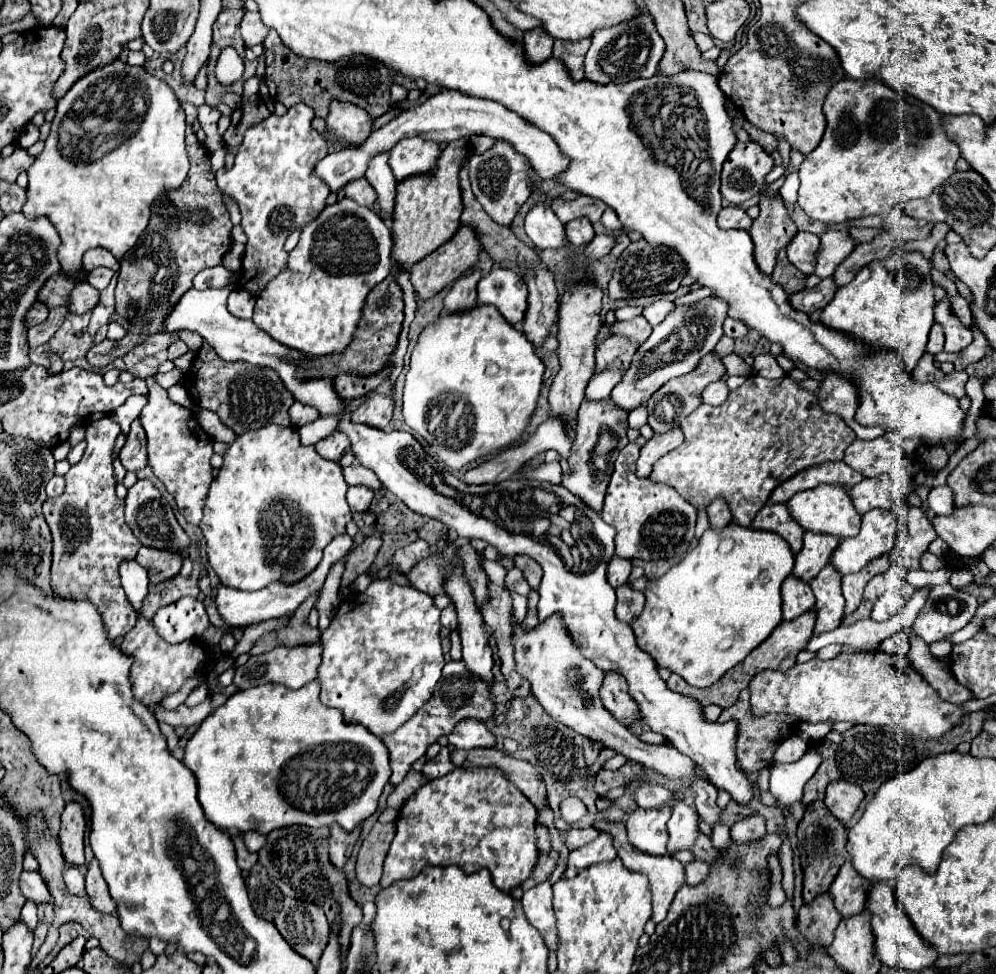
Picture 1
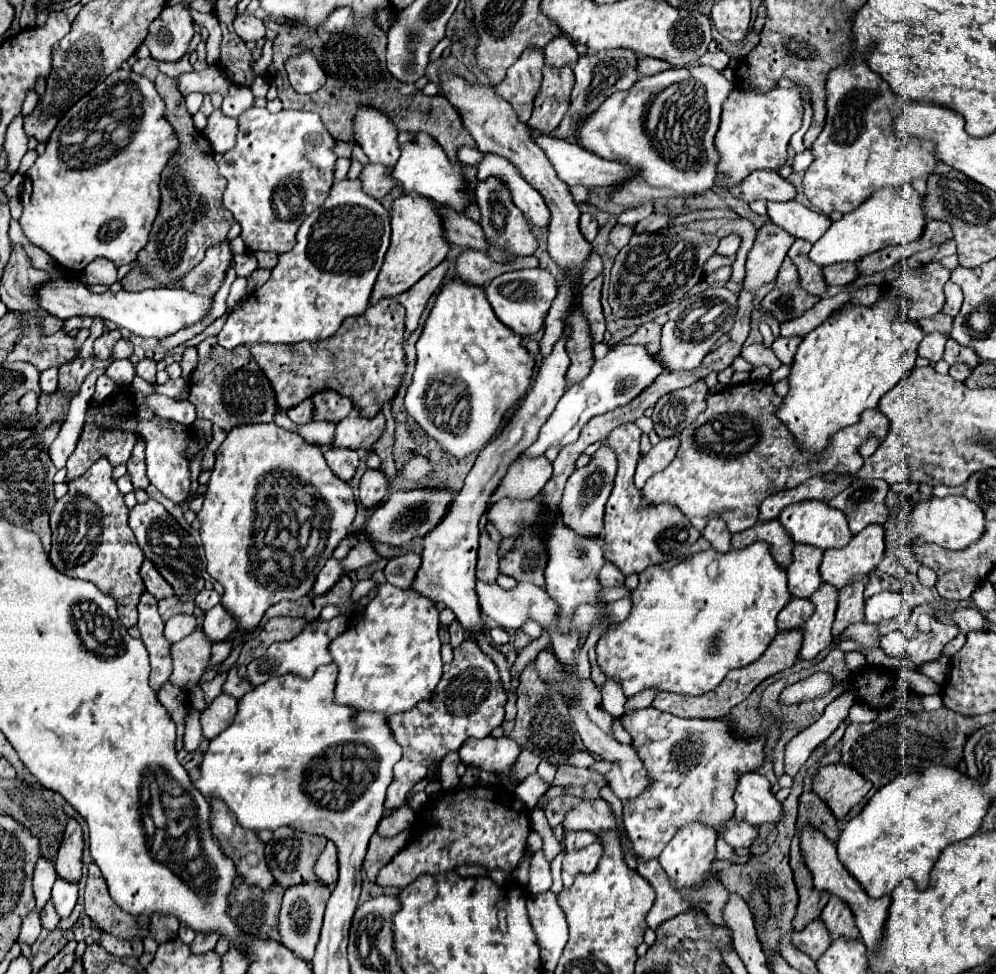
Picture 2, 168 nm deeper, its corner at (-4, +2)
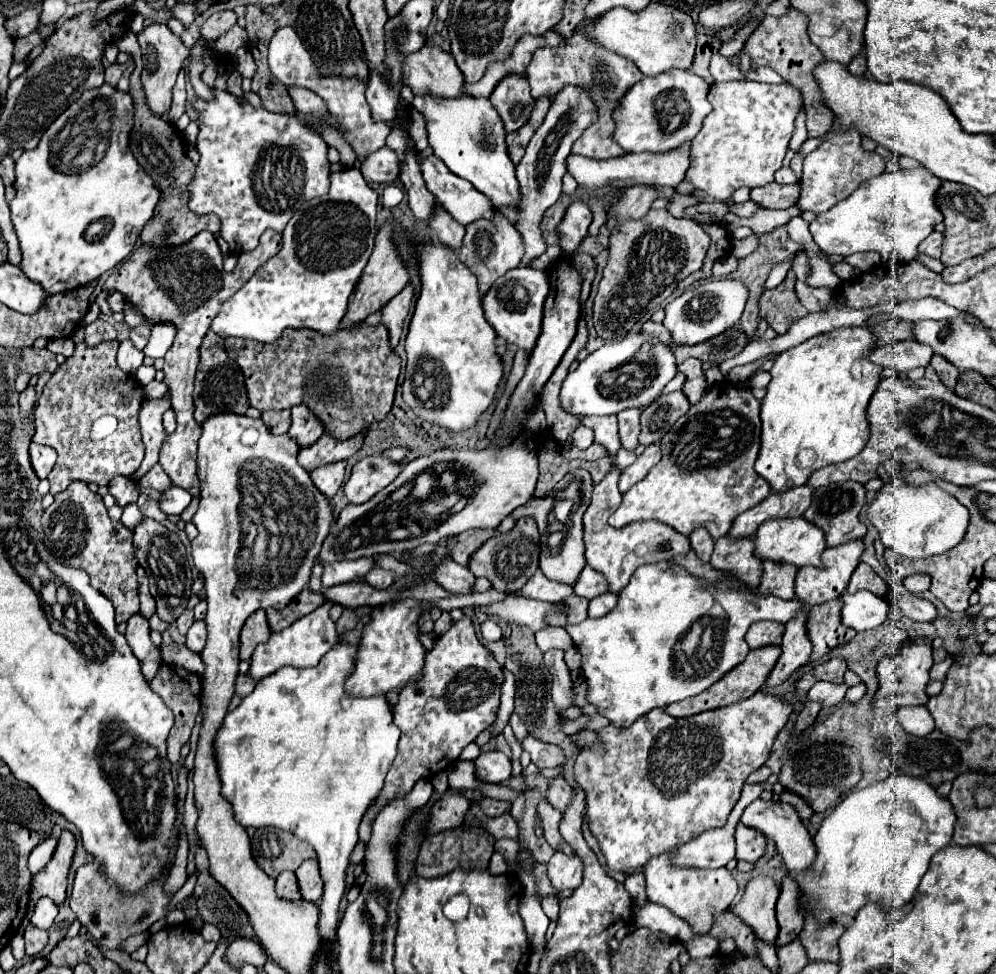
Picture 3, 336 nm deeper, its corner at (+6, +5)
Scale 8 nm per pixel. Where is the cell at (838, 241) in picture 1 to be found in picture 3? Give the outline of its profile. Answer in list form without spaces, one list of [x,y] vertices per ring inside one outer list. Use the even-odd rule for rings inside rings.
[[[927,168],[883,172],[865,180],[849,198],[835,204],[829,212],[817,214],[809,224],[813,242],[825,254],[849,256],[855,252],[879,252],[885,260],[913,260],[917,246],[943,222],[943,214],[935,204],[941,180]]]

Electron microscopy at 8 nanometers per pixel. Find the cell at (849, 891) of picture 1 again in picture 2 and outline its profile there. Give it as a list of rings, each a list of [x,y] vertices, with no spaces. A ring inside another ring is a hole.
[[[831,895],[829,903],[825,905],[825,909],[821,913],[821,919],[827,923],[829,933],[833,935],[833,939],[843,937],[843,935],[845,937],[857,937],[859,935],[849,905],[843,903],[843,899],[839,899],[835,895]]]

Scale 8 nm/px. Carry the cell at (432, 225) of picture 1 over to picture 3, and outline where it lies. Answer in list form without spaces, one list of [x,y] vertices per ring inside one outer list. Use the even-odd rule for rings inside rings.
[[[391,222],[383,224],[377,238],[375,238],[375,248],[373,248],[373,254],[361,274],[361,280],[357,282],[357,288],[353,292],[353,296],[349,298],[349,310],[347,314],[343,316],[339,328],[351,328],[351,326],[357,326],[361,324],[369,314],[381,310],[393,296],[397,296],[409,282],[409,274],[407,274],[407,268],[401,264],[401,258],[397,256],[395,248],[393,248],[393,242],[391,242]]]

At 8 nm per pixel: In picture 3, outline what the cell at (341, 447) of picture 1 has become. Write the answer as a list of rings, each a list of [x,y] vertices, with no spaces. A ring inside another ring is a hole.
[[[345,460],[337,462],[337,464],[327,464],[325,468],[317,468],[311,472],[311,480],[315,484],[315,488],[327,498],[331,500],[339,486],[343,484],[343,474],[345,474]]]

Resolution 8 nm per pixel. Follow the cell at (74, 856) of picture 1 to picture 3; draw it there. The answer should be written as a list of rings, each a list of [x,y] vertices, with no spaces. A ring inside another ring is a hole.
[[[65,830],[59,838],[59,844],[57,844],[57,850],[55,850],[51,862],[41,872],[37,872],[33,876],[33,884],[31,884],[31,892],[29,892],[29,906],[27,906],[23,926],[29,922],[29,916],[33,914],[33,908],[39,898],[47,896],[57,906],[63,904],[65,888],[67,888],[67,874],[69,874],[69,866],[73,860],[73,852],[75,852],[75,836]]]

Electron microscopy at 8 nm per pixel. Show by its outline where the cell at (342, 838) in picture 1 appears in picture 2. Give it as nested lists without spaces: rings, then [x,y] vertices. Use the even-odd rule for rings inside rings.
[[[331,841],[327,843],[325,851],[321,853],[321,857],[319,857],[317,865],[315,865],[315,873],[329,887],[333,887],[337,883],[337,877],[339,877],[339,857],[337,857],[335,843],[331,843]]]

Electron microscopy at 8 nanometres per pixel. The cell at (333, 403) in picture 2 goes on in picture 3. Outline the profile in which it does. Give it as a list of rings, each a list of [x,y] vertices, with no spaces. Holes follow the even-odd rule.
[[[303,404],[293,406],[291,414],[293,414],[293,424],[291,424],[287,436],[291,440],[295,440],[299,448],[307,448],[307,446],[315,444],[319,440],[319,436],[323,434],[323,424]]]

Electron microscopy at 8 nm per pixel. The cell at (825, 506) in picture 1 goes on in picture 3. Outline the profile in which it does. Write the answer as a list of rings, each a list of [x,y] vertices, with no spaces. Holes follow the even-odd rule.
[[[785,518],[785,520],[767,520],[753,536],[755,542],[755,556],[759,560],[771,560],[777,564],[793,564],[797,568],[803,566],[819,566],[821,552],[825,550],[825,538],[821,536],[819,528],[799,518]]]

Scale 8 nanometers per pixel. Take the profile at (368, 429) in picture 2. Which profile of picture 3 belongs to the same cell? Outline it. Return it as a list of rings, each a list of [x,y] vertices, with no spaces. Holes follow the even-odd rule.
[[[323,434],[317,440],[317,444],[309,446],[309,448],[303,448],[299,452],[297,462],[307,472],[313,472],[319,466],[325,466],[325,464],[331,464],[331,462],[339,462],[339,460],[351,458],[361,448],[361,442],[363,442],[363,434],[353,436],[353,438],[345,440],[345,442],[335,442],[329,434]]]

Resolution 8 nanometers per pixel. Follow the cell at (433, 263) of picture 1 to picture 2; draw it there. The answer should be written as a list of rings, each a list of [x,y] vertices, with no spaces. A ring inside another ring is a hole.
[[[443,261],[435,269],[431,269],[425,277],[421,277],[411,289],[407,289],[405,293],[395,297],[407,309],[407,321],[405,321],[407,331],[413,331],[417,327],[419,317],[421,317],[429,297],[439,289],[447,271],[449,271],[449,261]]]

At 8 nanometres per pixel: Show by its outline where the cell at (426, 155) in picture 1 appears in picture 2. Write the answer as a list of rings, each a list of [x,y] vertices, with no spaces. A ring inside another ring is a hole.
[[[411,133],[411,139],[409,137],[403,139],[403,155],[399,157],[399,165],[395,165],[395,169],[393,169],[393,177],[403,185],[405,193],[417,193],[417,195],[431,197],[443,205],[453,207],[459,213],[463,213],[463,209],[467,205],[467,197],[463,193],[465,181],[463,181],[461,169],[457,165],[449,163],[445,151],[427,133],[423,133],[423,135]]]

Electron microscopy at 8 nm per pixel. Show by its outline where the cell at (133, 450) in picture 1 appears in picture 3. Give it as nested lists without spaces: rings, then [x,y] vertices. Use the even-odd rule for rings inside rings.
[[[115,476],[113,482],[109,482],[109,494],[117,500],[117,506],[125,508],[127,504],[137,502],[139,498],[139,488],[131,478],[121,478]]]

